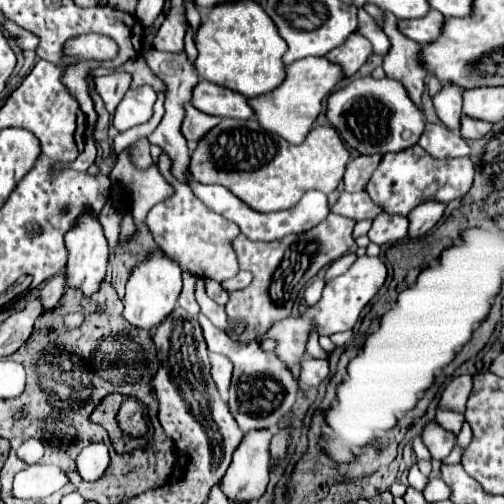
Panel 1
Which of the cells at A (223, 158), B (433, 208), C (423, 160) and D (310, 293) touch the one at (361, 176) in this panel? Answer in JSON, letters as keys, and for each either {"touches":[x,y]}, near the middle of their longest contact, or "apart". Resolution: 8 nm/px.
{"A":{"touches":[345,167]},"B":"apart","C":{"touches":[373,172]},"D":"apart"}

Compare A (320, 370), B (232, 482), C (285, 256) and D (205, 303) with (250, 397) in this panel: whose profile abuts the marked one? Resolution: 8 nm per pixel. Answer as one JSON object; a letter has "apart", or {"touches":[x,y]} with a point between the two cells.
{"A":{"touches":[298,379]},"B":{"touches":[259,427]},"C":{"touches":[240,344]},"D":{"touches":[212,323]}}

